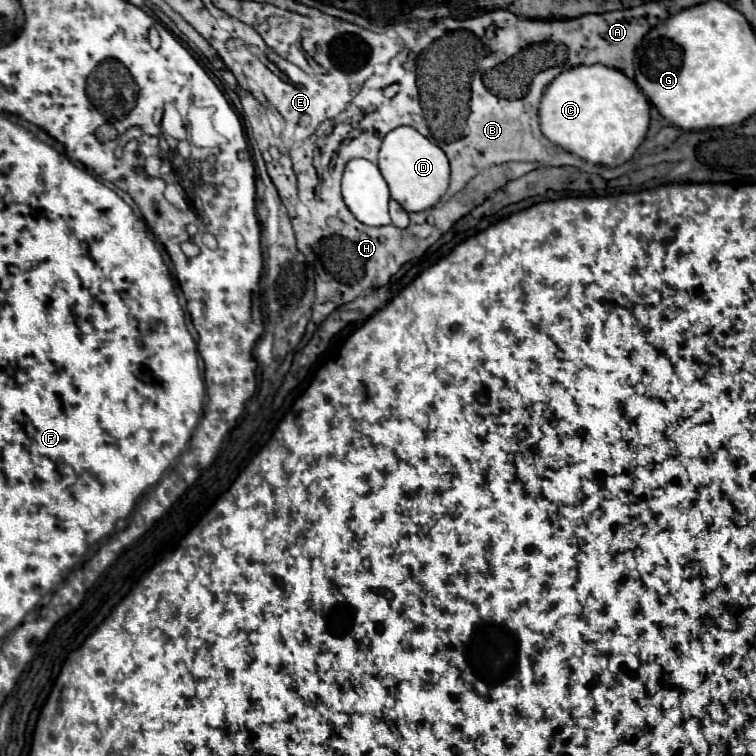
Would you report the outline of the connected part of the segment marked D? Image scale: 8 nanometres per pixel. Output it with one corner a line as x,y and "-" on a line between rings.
398,126
382,140
378,168
390,188
390,196
406,208
406,212
420,212
432,208
448,188
450,164
442,148
430,142
412,126

